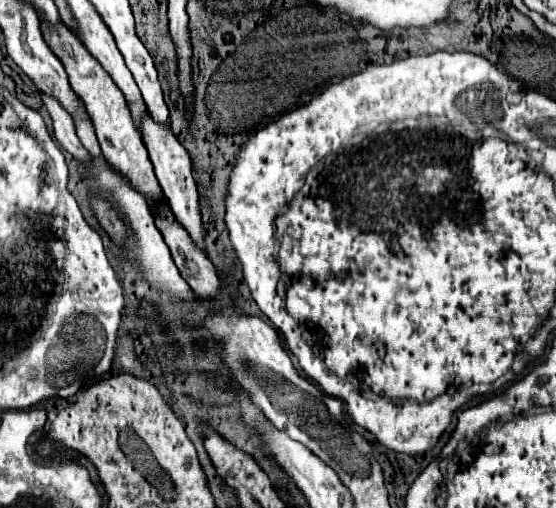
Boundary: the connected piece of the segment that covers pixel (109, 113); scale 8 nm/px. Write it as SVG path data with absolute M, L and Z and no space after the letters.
M41 21L41 31L43 31L43 37L45 37L47 45L51 47L51 51L61 59L61 63L63 63L67 75L69 75L71 89L79 95L79 99L85 103L85 109L91 115L91 121L95 125L97 139L99 139L105 161L111 163L119 173L123 173L129 179L131 187L135 191L139 191L147 201L155 199L155 203L161 203L163 201L163 191L159 191L159 181L155 179L147 149L141 141L139 131L133 125L129 107L127 107L125 97L119 91L119 87L105 73L105 69L99 65L99 61L91 59L87 49L79 43L79 39L65 25L47 27L47 23Z

